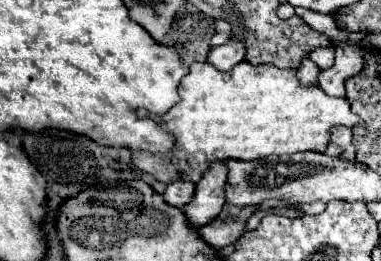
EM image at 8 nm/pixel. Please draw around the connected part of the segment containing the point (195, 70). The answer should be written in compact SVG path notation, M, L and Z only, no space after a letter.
M195 62L189 74L179 84L181 100L165 114L165 130L177 138L169 156L151 156L147 152L133 152L133 164L153 174L161 182L189 180L199 182L203 172L215 160L259 160L271 154L295 154L295 152L325 152L331 142L331 130L339 126L355 128L361 118L351 112L347 98L327 96L319 86L303 86L297 80L297 70L281 70L273 64L253 66L249 62L237 64L229 72L219 72L209 62Z

